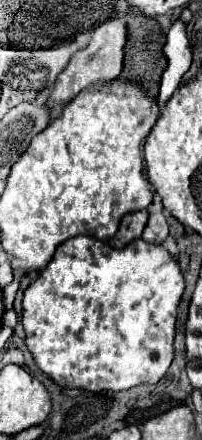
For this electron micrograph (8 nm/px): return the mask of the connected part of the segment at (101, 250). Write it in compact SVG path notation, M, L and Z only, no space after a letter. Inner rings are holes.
M88 235L68 239L56 249L56 255L40 271L38 279L34 283L30 283L30 287L24 291L22 325L24 325L24 331L26 331L26 347L34 355L36 365L46 375L50 375L62 389L82 387L86 391L124 391L124 389L130 389L130 387L136 387L136 385L142 385L142 383L158 383L166 375L166 371L172 363L172 357L174 357L172 341L174 341L176 311L178 311L178 303L180 303L182 293L184 293L184 277L180 273L180 267L162 245L150 245L142 239L136 239L134 243L130 243L124 249L114 249L114 247L110 247L110 245L106 245L98 239L92 239Z

